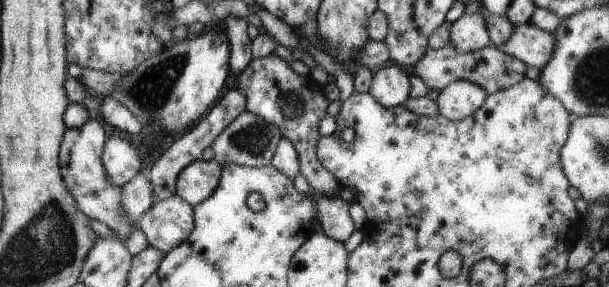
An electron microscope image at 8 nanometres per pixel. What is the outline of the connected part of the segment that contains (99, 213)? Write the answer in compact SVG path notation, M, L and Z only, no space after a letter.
M95 114L77 129L66 129L58 149L58 162L61 179L77 203L77 209L89 219L97 219L123 242L138 228L138 221L129 221L121 211L121 186L113 185L105 175L101 163L103 144L107 139L102 127L103 122Z

